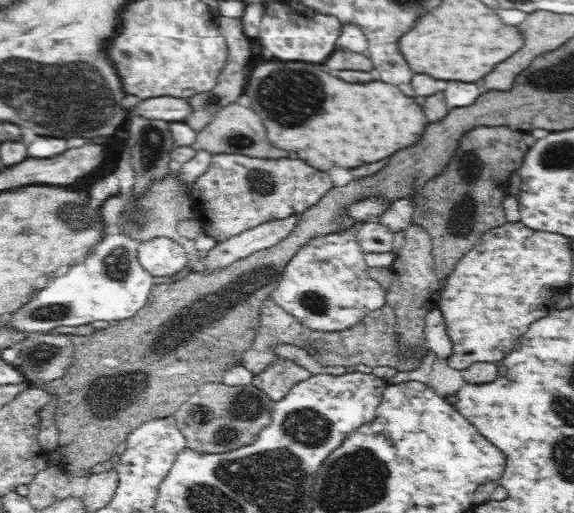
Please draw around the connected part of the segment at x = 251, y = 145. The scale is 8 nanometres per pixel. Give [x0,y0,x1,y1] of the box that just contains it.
[191,103,288,159]

